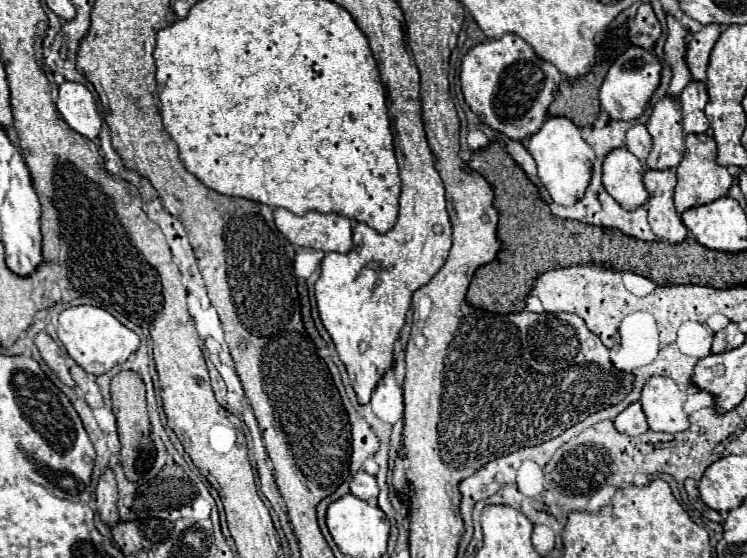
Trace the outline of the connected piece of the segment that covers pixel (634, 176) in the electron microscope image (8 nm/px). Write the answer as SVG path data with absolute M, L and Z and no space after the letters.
M626 148L612 150L604 160L604 188L624 210L636 210L638 206L646 204L648 192L642 176L642 162Z

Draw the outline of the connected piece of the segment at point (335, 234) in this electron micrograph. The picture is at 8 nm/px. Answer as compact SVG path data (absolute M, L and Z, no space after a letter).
M276 208L274 222L276 228L296 246L342 254L352 250L352 224L346 216L334 212L308 212L296 216L286 208Z

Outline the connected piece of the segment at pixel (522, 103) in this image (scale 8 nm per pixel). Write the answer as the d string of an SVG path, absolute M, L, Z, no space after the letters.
M504 34L498 40L476 44L466 52L460 66L460 86L470 110L492 130L512 140L524 142L536 134L548 118L548 106L558 94L562 74L550 62L544 62L516 34Z

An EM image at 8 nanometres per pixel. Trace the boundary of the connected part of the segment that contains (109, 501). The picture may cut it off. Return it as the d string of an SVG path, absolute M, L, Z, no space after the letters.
M106 470L98 482L96 488L96 512L100 514L100 520L108 526L114 528L118 524L118 490L116 490L116 480L112 470Z

